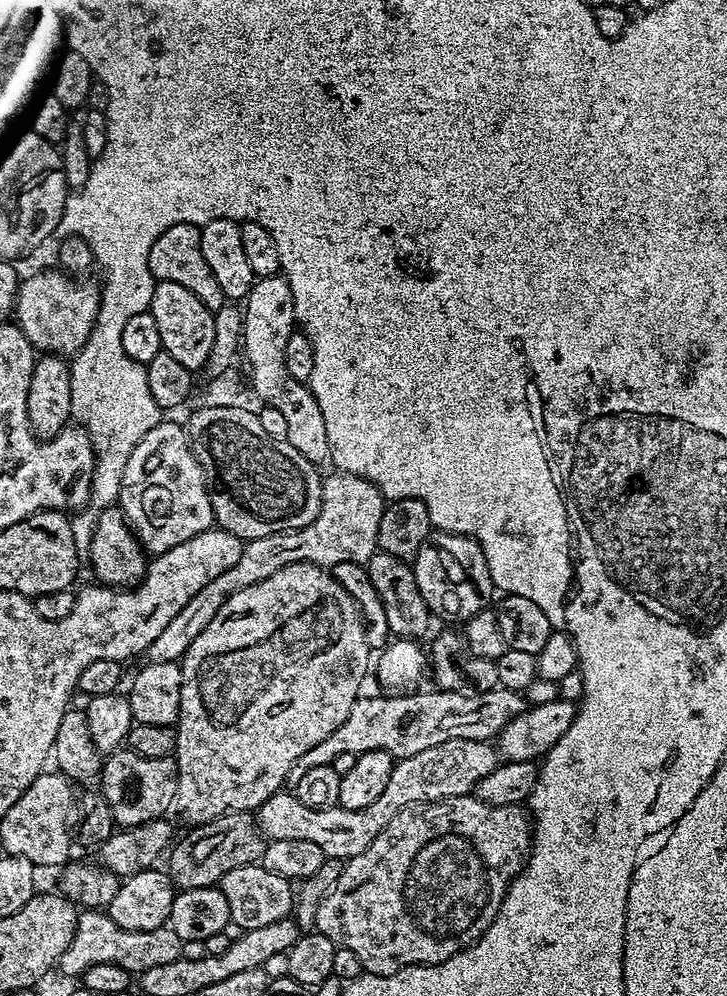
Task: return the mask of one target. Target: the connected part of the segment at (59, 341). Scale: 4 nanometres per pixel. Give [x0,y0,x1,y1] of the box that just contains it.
[14,270,102,358]

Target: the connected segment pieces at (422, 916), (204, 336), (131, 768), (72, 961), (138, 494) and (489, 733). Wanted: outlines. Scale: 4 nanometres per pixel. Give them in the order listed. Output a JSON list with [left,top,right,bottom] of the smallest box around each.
[[315,794,534,976],[150,280,214,369],[98,750,176,829],[57,909,182,977],[118,418,213,554],[286,686,526,790]]

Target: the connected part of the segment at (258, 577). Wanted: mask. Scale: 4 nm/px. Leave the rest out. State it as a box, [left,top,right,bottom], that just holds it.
[146,474,386,663]

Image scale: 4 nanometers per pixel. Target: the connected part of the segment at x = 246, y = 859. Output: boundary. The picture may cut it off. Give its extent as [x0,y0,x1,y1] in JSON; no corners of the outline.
[166,812,266,889]

